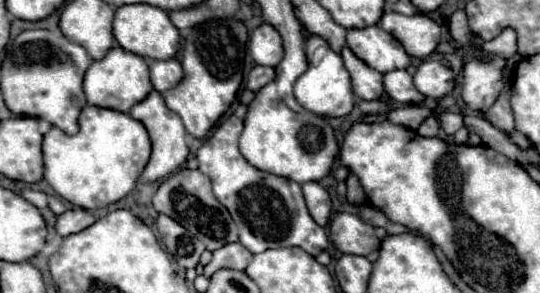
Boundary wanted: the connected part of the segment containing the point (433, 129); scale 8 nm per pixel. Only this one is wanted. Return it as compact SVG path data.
M430 116L430 118L426 118L422 124L420 124L420 128L418 128L418 134L420 136L436 136L438 134L438 120L434 118L434 116Z

